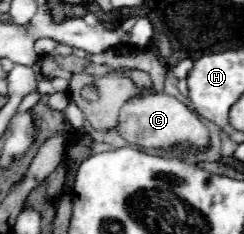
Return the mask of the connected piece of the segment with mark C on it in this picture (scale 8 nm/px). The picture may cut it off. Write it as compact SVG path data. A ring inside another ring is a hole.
M164 92L160 94L140 94L134 100L130 100L122 112L120 112L120 124L118 132L122 138L126 138L130 144L138 144L140 148L162 148L170 150L174 146L188 146L194 152L202 152L210 146L210 132L204 126L204 122L180 100L174 96L168 96Z

